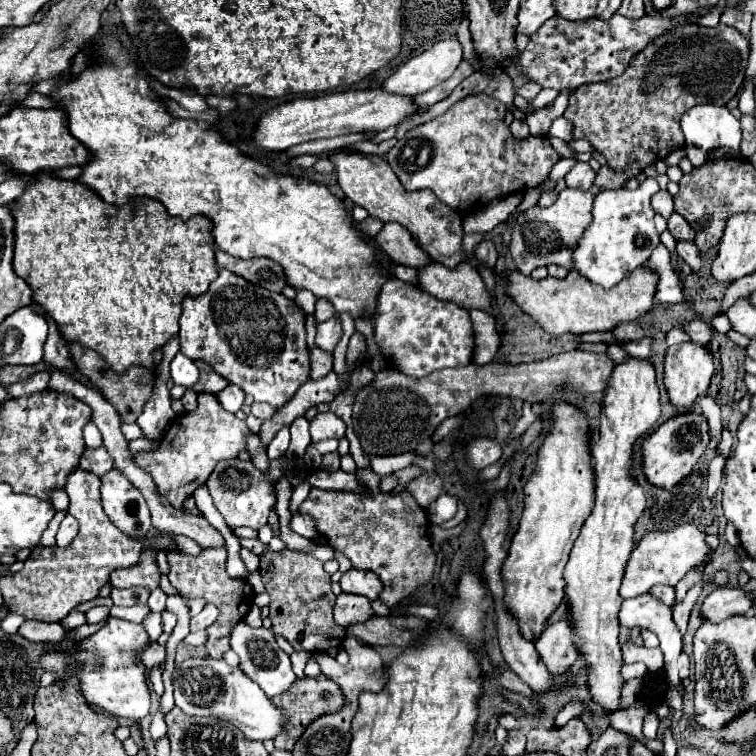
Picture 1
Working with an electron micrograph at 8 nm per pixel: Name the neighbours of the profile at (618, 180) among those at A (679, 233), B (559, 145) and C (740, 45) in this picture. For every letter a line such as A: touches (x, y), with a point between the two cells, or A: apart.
A: apart
B: apart
C: touches (625, 167)

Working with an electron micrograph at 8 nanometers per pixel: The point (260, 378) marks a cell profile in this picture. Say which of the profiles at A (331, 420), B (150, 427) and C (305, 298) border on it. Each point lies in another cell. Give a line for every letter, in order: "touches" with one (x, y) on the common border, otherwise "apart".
A: apart
B: touches (179, 342)
C: touches (299, 308)

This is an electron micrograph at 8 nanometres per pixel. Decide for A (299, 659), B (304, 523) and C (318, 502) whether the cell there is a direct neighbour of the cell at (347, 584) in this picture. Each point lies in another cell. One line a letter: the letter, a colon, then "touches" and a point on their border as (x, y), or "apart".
A: apart
B: apart
C: touches (376, 575)

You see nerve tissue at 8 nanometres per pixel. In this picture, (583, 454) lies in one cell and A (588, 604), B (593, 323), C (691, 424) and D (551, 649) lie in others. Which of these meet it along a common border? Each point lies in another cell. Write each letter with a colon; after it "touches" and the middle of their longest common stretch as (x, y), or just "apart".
A: touches (584, 520)
B: apart
C: apart
D: touches (541, 633)

